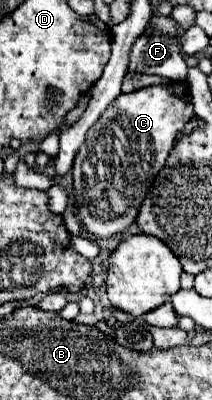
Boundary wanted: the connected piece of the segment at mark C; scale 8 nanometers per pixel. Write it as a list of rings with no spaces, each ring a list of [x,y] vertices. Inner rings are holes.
[[[184,81],[122,93],[108,105],[90,127],[72,167],[76,215],[88,237],[108,239],[136,221],[144,195],[174,147],[176,133],[184,129],[192,115],[190,91]]]

